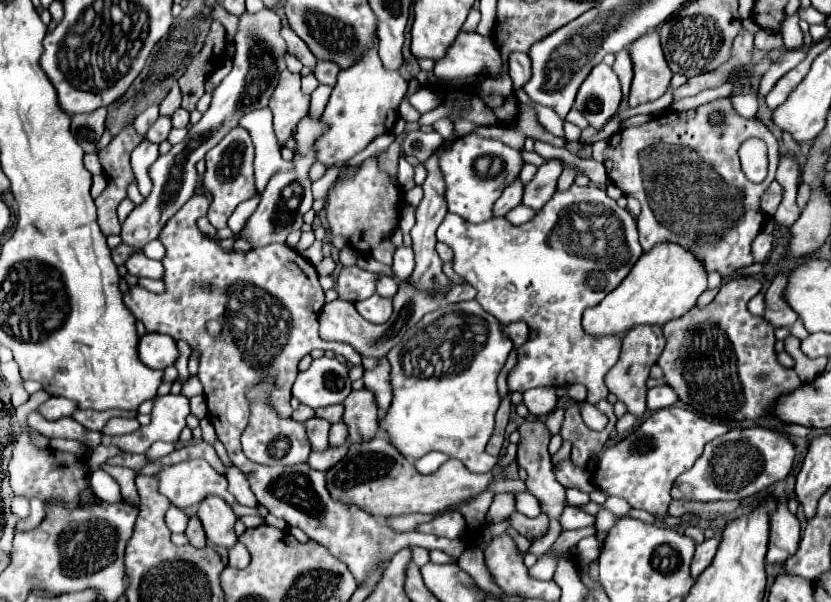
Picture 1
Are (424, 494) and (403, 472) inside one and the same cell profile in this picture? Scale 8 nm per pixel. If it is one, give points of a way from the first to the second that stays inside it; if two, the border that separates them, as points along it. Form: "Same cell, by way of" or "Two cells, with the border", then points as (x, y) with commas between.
Same cell, by way of (418, 492)

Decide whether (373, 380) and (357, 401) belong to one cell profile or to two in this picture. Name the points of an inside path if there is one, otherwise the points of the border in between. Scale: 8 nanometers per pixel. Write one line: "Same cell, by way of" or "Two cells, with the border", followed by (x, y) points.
Two cells, with the border (365, 387), (368, 390), (370, 390), (370, 392), (372, 392), (380, 416)

